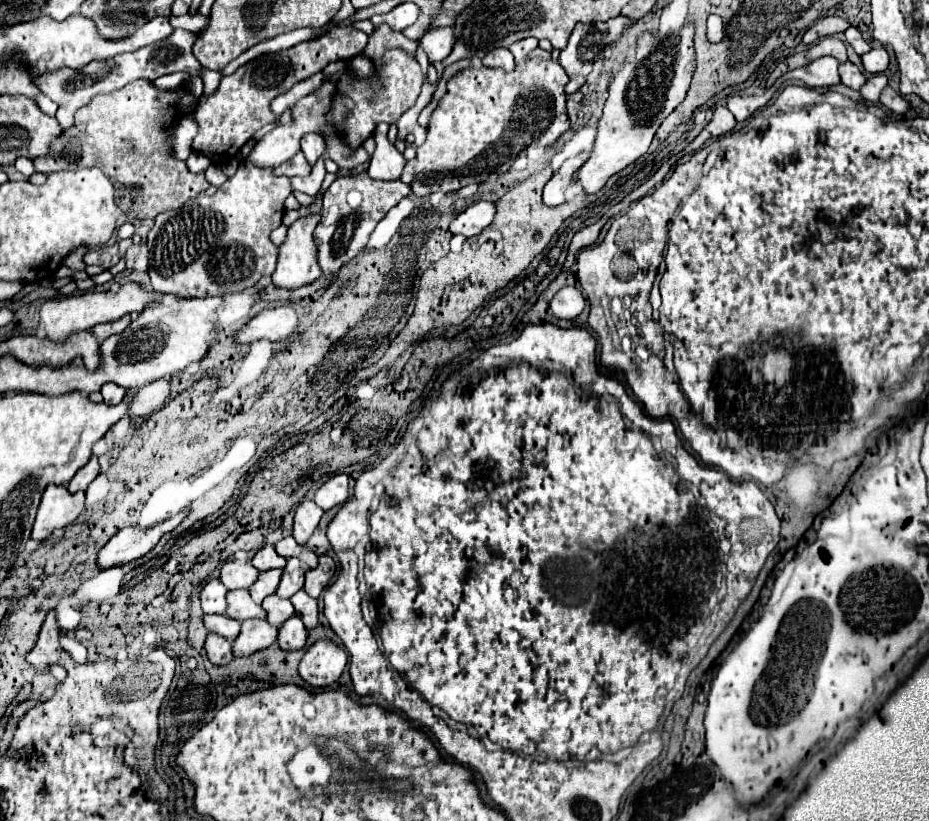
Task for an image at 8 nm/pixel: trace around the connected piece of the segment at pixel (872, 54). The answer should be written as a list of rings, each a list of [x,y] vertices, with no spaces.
[[[873,47],[869,53],[861,55],[861,61],[863,61],[863,67],[867,73],[871,75],[877,75],[877,73],[883,73],[889,65],[889,55],[883,47]]]

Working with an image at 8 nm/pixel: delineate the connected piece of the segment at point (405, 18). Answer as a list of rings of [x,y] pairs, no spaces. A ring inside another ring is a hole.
[[[401,3],[385,15],[373,15],[371,21],[375,27],[389,25],[393,31],[401,31],[401,29],[413,25],[417,21],[417,17],[419,17],[419,7],[415,3]]]

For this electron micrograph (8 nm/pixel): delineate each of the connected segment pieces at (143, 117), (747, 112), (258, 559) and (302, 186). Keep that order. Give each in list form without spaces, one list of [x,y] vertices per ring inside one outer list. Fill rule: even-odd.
[[[133,81],[125,85],[119,91],[105,93],[105,95],[95,95],[87,105],[79,107],[75,111],[75,125],[59,139],[53,141],[51,153],[47,157],[35,159],[35,171],[39,173],[55,173],[55,171],[75,171],[75,169],[85,169],[85,167],[99,167],[109,179],[117,195],[117,205],[119,209],[133,221],[133,219],[153,219],[163,211],[179,209],[185,201],[197,197],[199,193],[207,191],[209,183],[205,181],[203,175],[193,175],[187,171],[183,161],[177,161],[171,157],[171,139],[175,131],[175,123],[179,121],[179,101],[181,95],[187,89],[177,89],[177,91],[161,91],[149,81]],[[127,183],[135,183],[139,189],[129,191],[125,189]]]
[[[781,79],[771,87],[771,89],[767,89],[763,95],[751,95],[751,97],[739,97],[739,95],[731,95],[729,97],[729,101],[727,101],[727,107],[729,107],[729,111],[733,113],[733,117],[737,119],[737,121],[745,121],[745,119],[749,119],[757,109],[761,109],[761,107],[765,107],[767,103],[769,103],[769,99],[775,95],[775,91],[781,87]]]
[[[265,545],[263,549],[259,549],[255,553],[255,557],[251,559],[251,565],[257,569],[257,571],[269,571],[269,569],[283,569],[287,563],[285,557],[279,557],[273,549],[273,545]]]
[[[319,159],[313,165],[311,175],[307,175],[307,177],[291,177],[291,185],[293,185],[295,191],[307,193],[307,195],[317,195],[321,183],[323,183],[323,177],[325,177],[325,165],[323,165],[323,159]]]

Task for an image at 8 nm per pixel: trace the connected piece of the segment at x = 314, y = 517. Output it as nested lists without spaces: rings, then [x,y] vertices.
[[[303,501],[297,511],[295,511],[295,521],[293,521],[293,537],[299,545],[305,545],[313,531],[319,525],[323,511],[315,505],[315,501]]]

